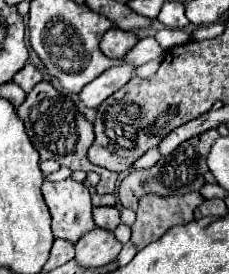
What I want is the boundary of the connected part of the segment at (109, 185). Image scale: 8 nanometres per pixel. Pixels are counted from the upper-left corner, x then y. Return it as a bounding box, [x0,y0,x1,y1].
[16,81,118,195]

